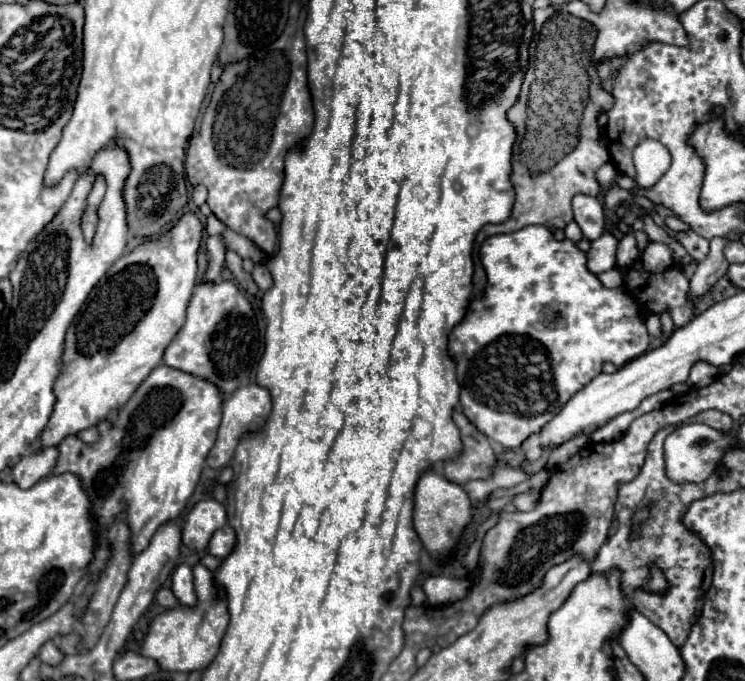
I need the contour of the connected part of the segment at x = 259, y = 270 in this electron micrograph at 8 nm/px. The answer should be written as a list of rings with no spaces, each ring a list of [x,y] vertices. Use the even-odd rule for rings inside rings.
[[[255,266],[255,270],[253,270],[253,280],[255,280],[255,284],[259,286],[259,290],[263,290],[263,292],[273,286],[271,274],[269,274],[269,270],[267,270],[265,266]]]

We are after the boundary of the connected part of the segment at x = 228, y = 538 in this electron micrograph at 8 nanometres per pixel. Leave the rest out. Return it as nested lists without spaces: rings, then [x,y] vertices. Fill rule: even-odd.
[[[225,524],[223,528],[219,528],[219,530],[213,534],[207,550],[209,550],[209,554],[213,554],[213,556],[225,558],[225,556],[229,556],[229,552],[233,550],[233,544],[235,544],[235,532],[233,532],[233,528],[231,528],[229,524]]]

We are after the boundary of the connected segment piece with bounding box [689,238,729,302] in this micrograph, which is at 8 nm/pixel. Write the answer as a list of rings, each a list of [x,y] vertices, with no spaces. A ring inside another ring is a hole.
[[[713,238],[711,240],[709,256],[703,262],[699,262],[697,272],[691,278],[689,300],[693,300],[693,302],[701,300],[705,294],[709,294],[713,290],[713,286],[717,284],[717,280],[727,274],[729,262],[723,256],[723,248],[725,248],[727,242],[729,240],[725,240],[725,238]]]

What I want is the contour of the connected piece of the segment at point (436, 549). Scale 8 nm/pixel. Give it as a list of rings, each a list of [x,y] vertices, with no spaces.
[[[427,470],[417,480],[415,488],[415,530],[427,548],[427,552],[435,560],[445,560],[449,550],[455,548],[455,542],[461,534],[461,530],[471,522],[471,500],[463,486],[449,482],[435,470]]]

